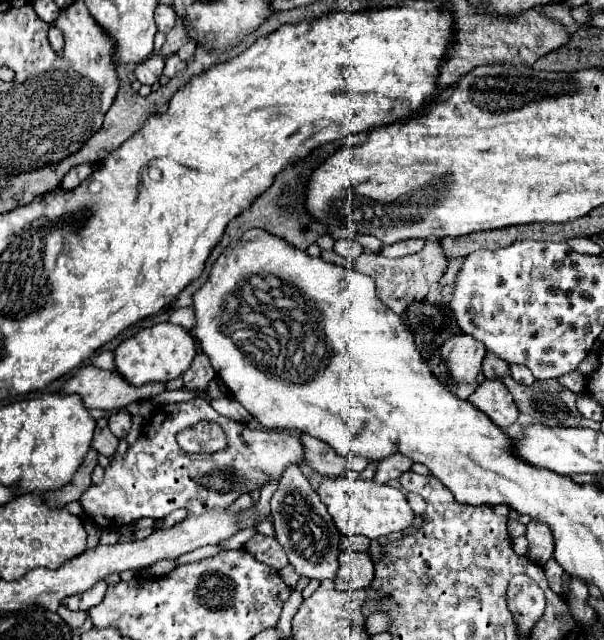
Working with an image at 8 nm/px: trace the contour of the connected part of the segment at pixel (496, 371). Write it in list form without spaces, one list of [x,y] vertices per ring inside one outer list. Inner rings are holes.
[[[486,353],[484,365],[482,365],[482,373],[486,375],[486,379],[500,379],[500,377],[510,375],[510,365],[502,363],[502,359],[498,359],[496,355]]]

